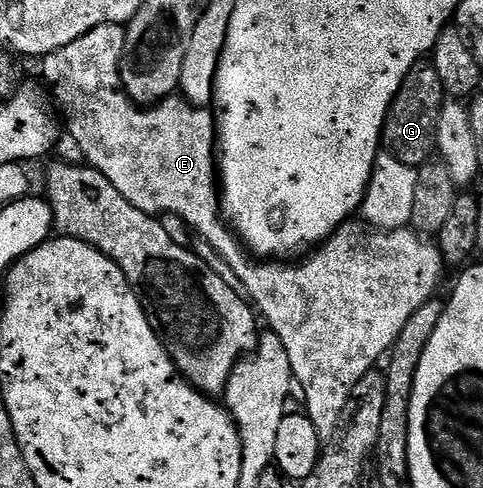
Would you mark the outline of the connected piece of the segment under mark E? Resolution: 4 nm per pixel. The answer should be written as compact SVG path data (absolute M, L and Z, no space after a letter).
M124 25L94 27L94 31L82 35L82 39L74 39L74 43L65 49L49 53L43 58L43 80L55 104L62 107L66 132L78 139L78 147L82 147L84 152L84 161L106 175L106 179L110 179L110 183L114 183L114 187L118 187L121 195L134 203L134 207L153 215L178 215L178 219L185 221L203 244L205 241L228 264L227 272L238 282L263 324L265 321L268 324L265 326L276 333L278 339L282 339L282 347L286 347L286 355L290 355L295 384L304 392L303 408L310 423L314 423L322 439L332 437L350 399L350 391L354 391L358 379L377 368L376 360L380 356L381 360L391 350L398 335L402 335L406 319L410 319L410 315L414 315L422 303L437 296L436 288L446 270L444 256L433 242L432 245L428 242L431 240L411 228L370 231L364 223L345 223L338 226L327 241L313 248L301 265L284 265L288 263L280 259L257 259L222 216L216 154L218 121L213 110L192 104L180 95L167 97L151 107L141 107L131 101L120 83L120 59L124 56L125 32Z

